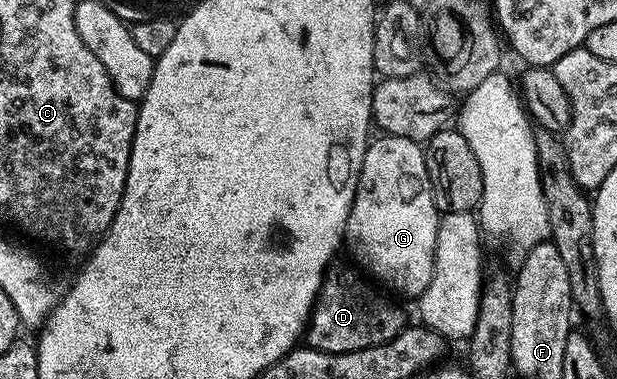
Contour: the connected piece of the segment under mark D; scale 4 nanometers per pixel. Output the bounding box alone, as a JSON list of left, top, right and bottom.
[305,264,405,353]

